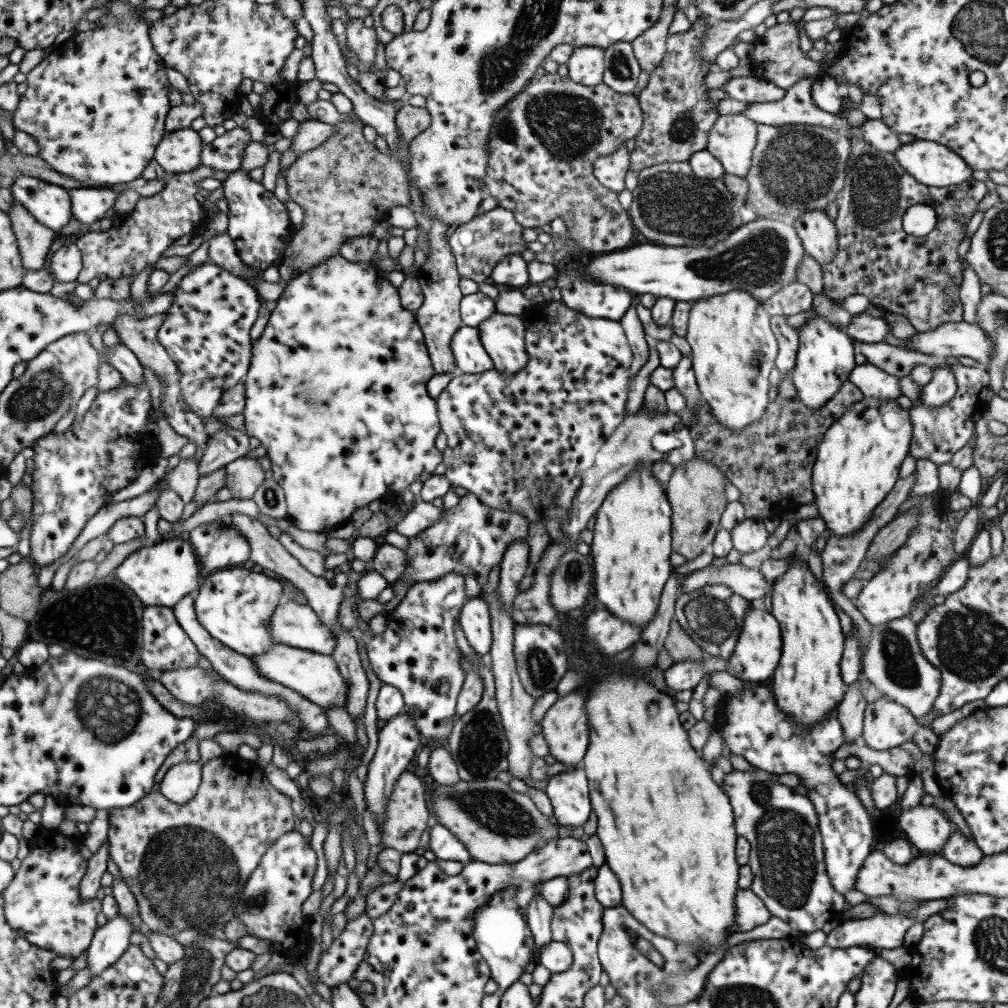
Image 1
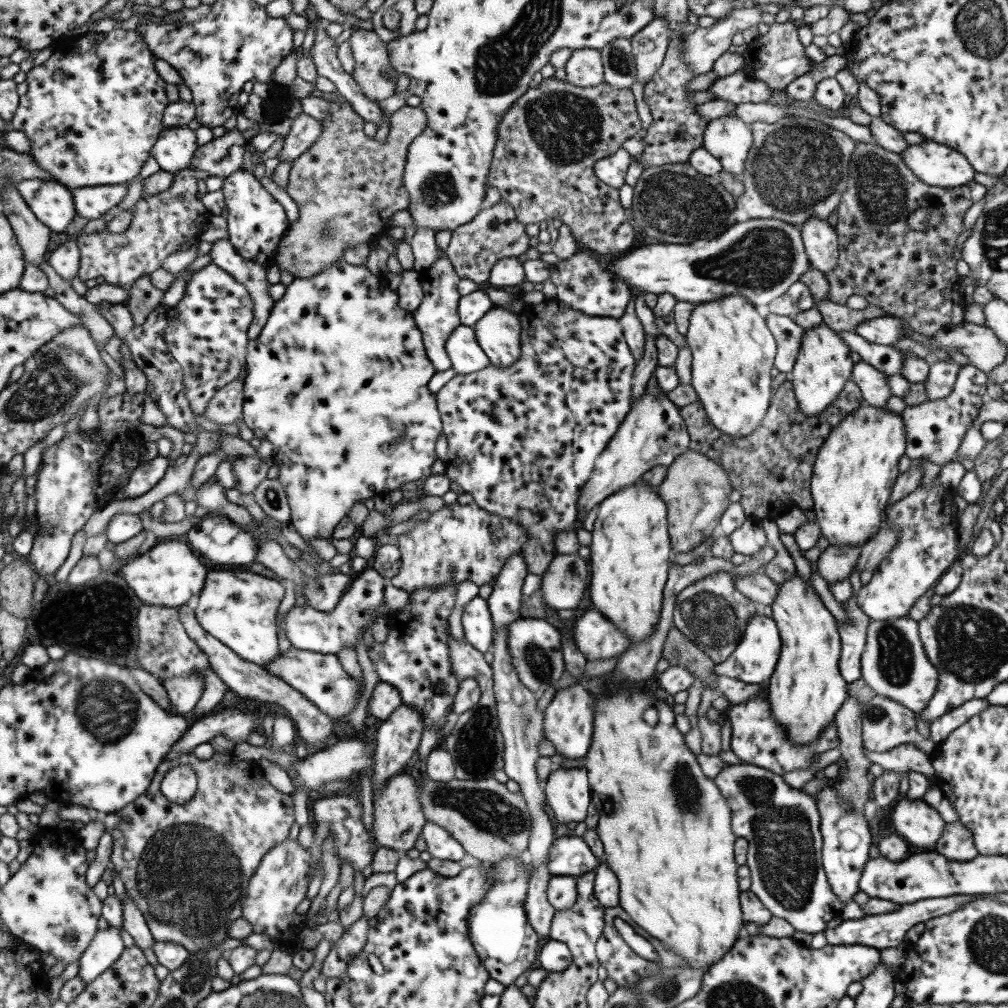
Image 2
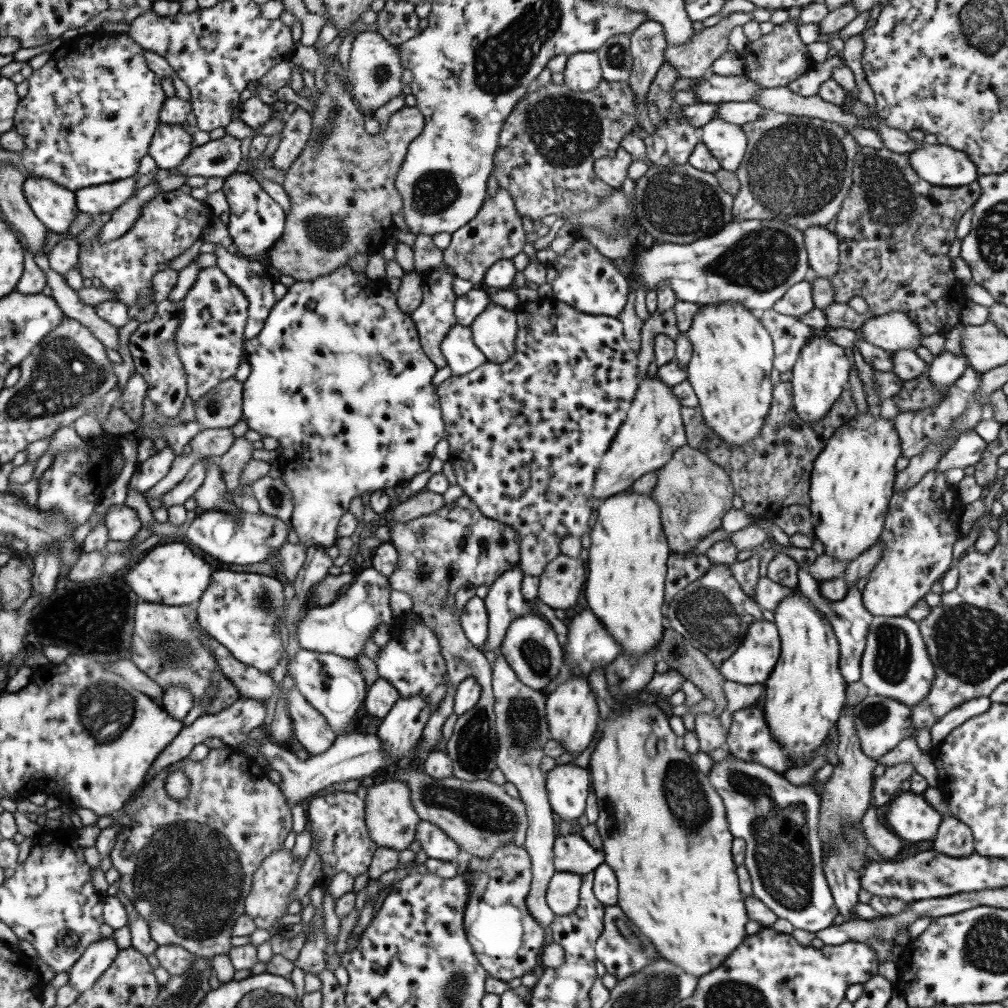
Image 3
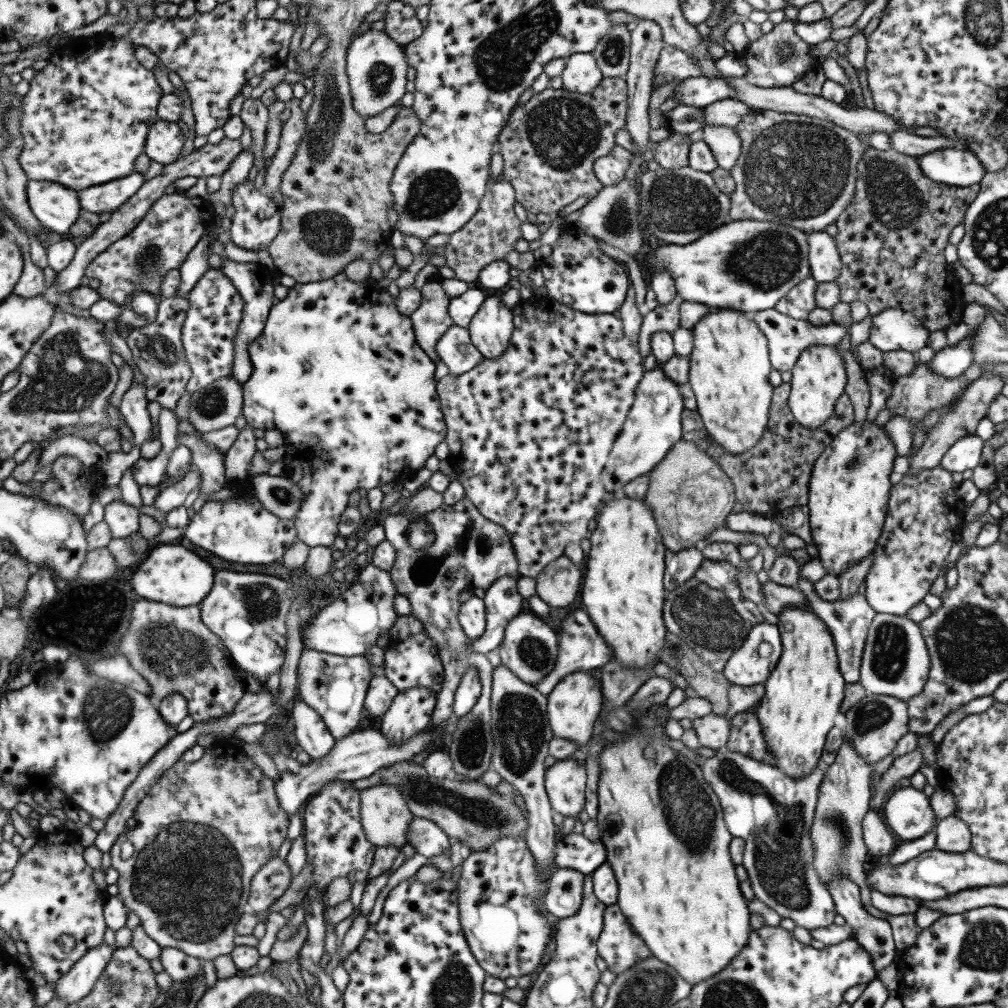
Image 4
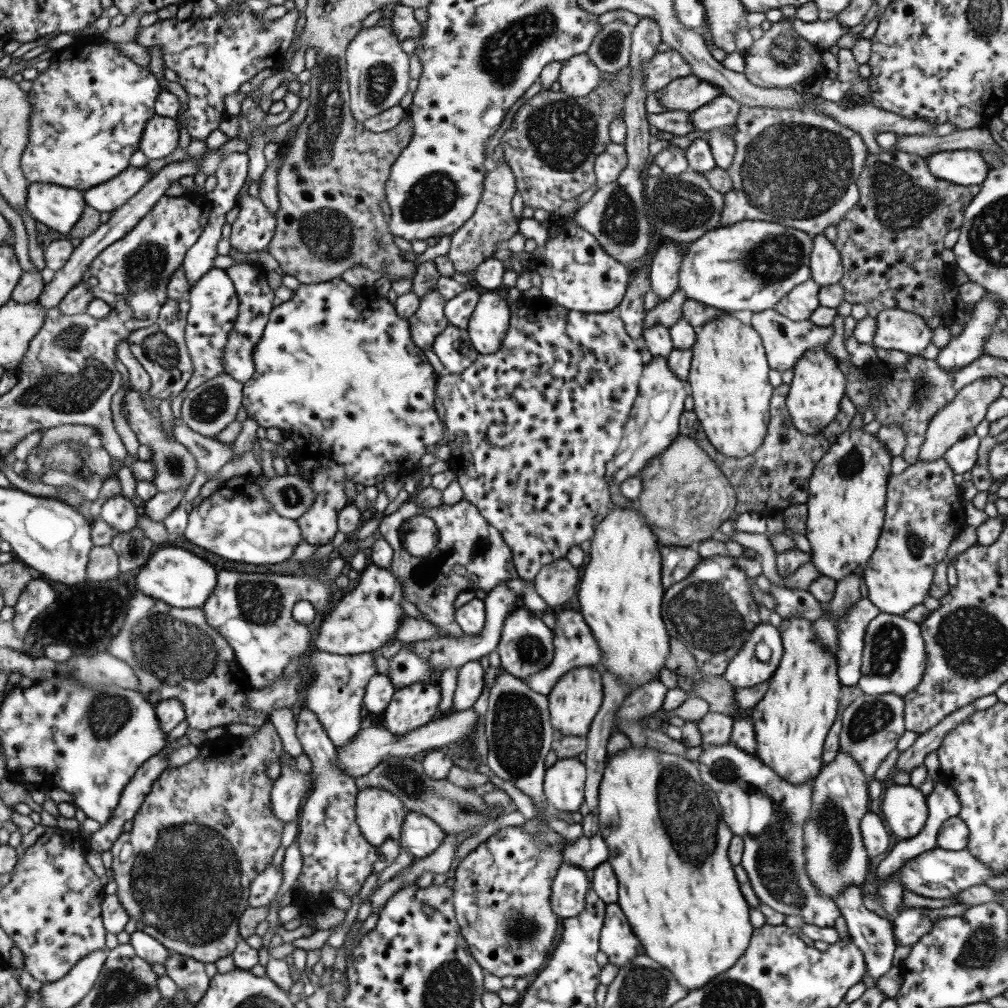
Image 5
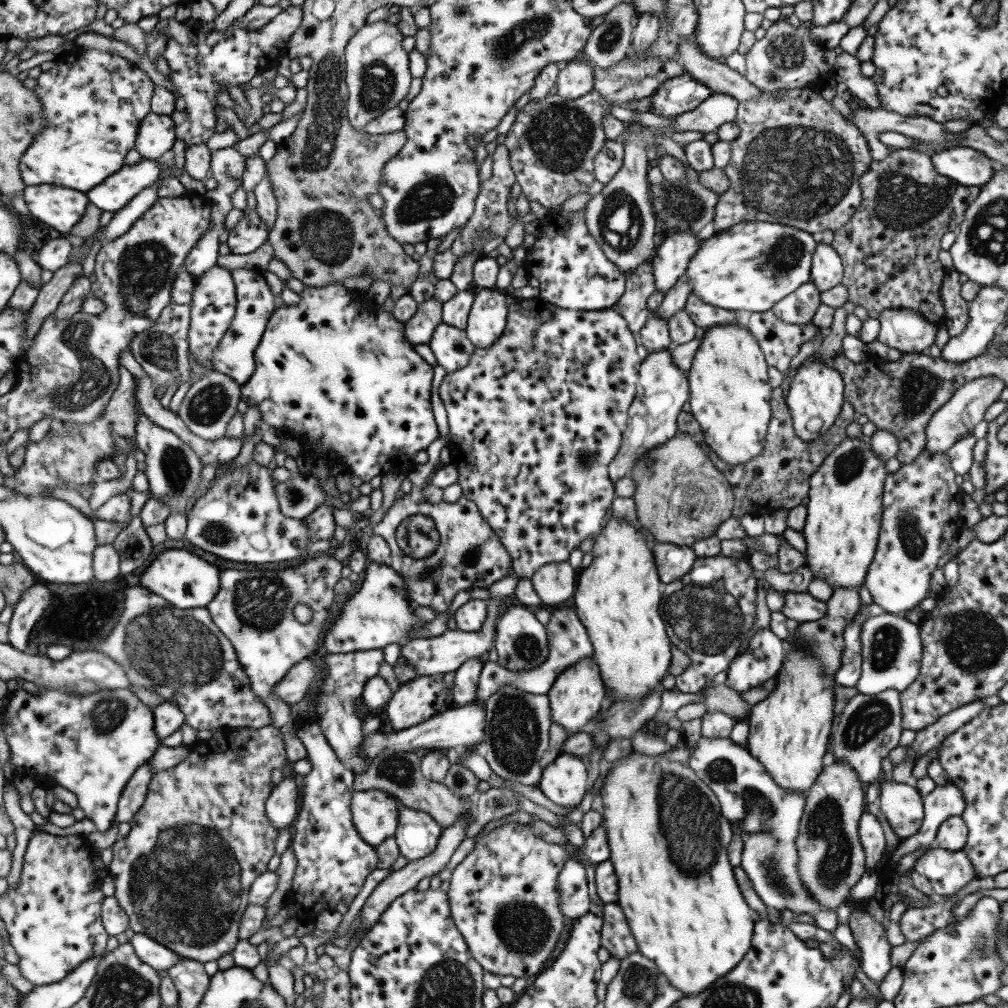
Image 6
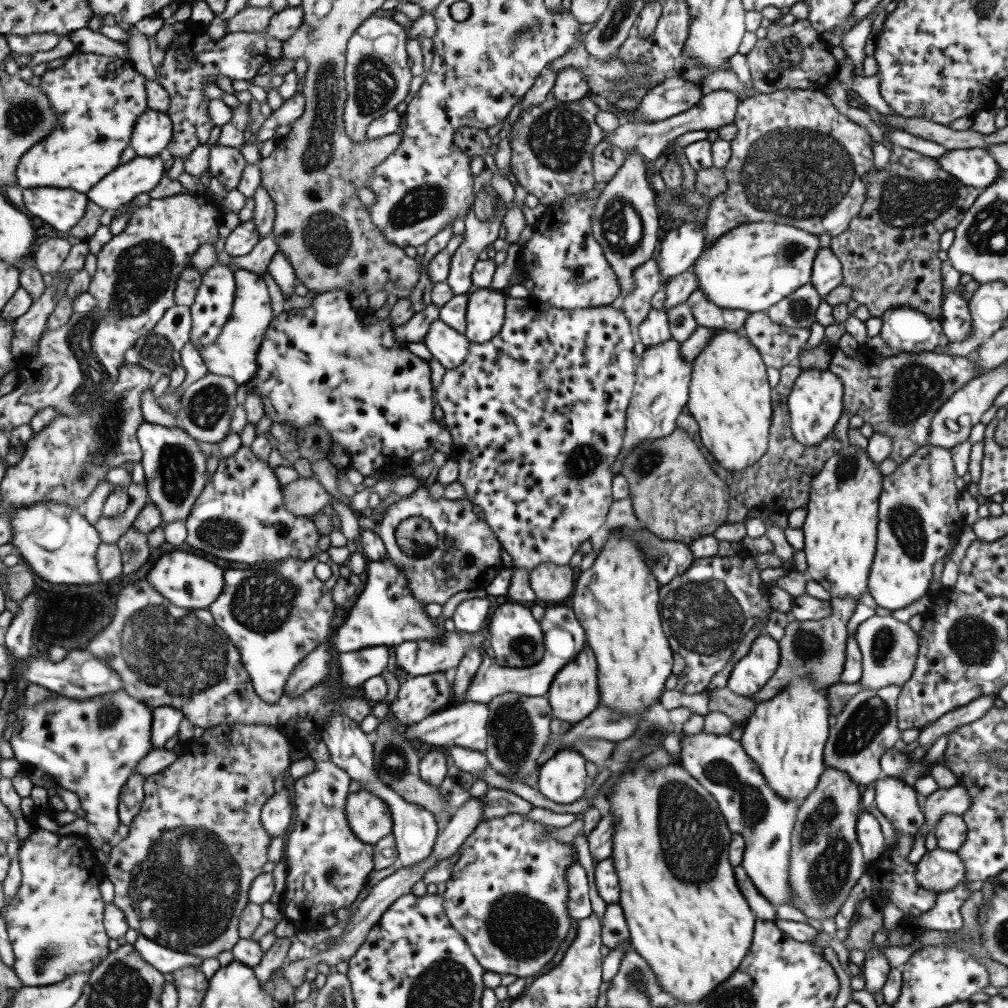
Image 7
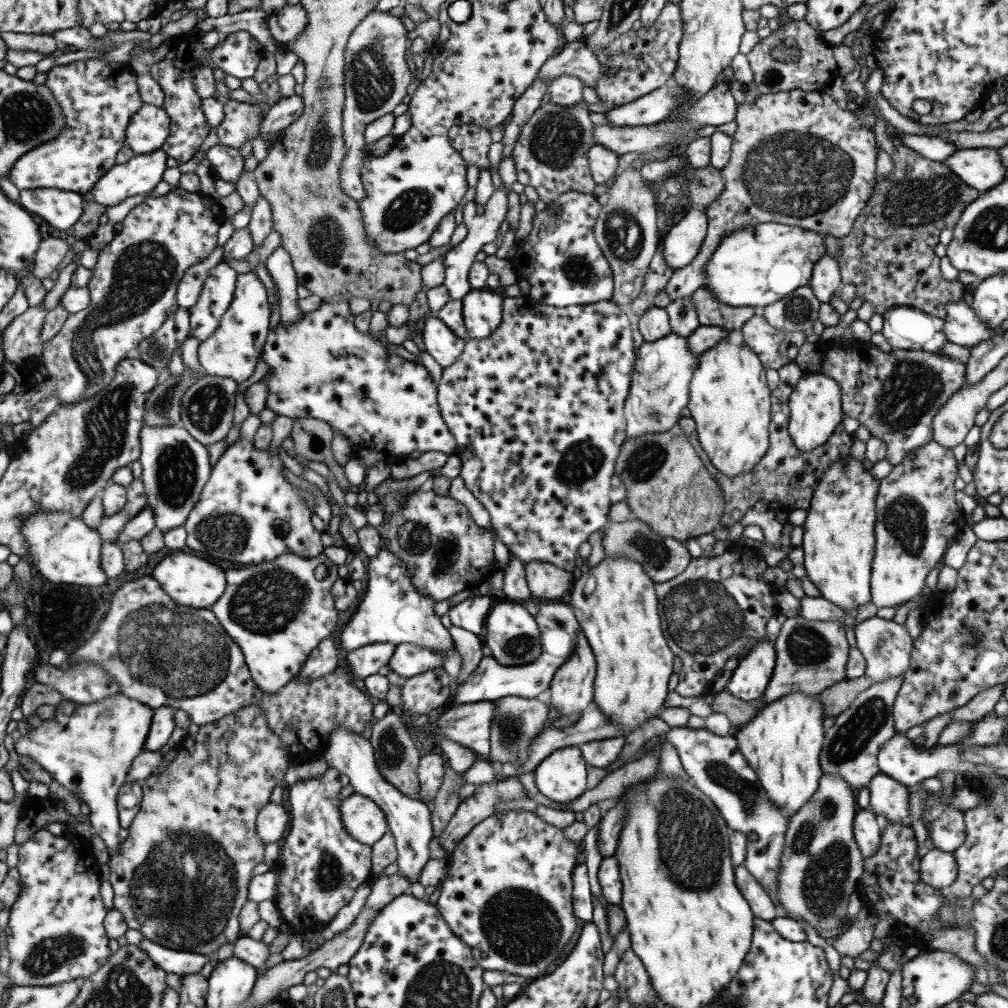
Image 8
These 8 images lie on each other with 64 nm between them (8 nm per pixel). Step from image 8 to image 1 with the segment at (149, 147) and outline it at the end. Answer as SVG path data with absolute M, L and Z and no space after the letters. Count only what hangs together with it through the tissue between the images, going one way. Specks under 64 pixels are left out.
M185 128L163 134L155 146L153 160L169 175L191 172L199 166L201 139L197 131Z

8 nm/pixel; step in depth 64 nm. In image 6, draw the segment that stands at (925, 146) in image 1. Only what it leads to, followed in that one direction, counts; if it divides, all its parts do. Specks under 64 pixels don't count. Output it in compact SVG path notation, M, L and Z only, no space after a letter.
M951 147L930 155L933 170L945 178L951 178L961 186L976 186L987 182L993 169L983 152L971 147Z

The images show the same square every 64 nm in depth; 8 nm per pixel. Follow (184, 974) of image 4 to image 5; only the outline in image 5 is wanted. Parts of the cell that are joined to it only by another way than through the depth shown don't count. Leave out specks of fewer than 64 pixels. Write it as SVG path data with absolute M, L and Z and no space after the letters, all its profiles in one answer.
M173 951L168 952L164 961L165 975L184 991L186 1000L194 1006L206 992L209 979L204 972L204 964L184 957Z

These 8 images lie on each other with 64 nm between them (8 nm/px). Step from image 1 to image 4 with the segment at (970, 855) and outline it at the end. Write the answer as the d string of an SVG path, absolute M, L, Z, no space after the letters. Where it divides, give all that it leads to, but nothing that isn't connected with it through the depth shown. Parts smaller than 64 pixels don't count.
M949 815L936 822L935 849L943 852L967 852L971 848L967 825L956 816Z

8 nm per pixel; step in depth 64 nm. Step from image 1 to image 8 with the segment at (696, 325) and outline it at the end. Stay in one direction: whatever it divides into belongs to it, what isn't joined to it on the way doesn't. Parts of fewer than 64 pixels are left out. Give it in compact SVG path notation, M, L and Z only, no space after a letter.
M725 338L699 355L690 377L686 407L695 423L700 448L723 476L746 474L767 452L770 390L761 361L747 345L731 344Z

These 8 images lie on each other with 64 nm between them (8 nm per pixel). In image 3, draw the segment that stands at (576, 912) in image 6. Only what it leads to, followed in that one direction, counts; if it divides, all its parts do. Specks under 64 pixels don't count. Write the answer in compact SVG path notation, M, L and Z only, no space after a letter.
M554 872L547 882L545 900L557 916L567 915L579 903L581 875L573 872Z

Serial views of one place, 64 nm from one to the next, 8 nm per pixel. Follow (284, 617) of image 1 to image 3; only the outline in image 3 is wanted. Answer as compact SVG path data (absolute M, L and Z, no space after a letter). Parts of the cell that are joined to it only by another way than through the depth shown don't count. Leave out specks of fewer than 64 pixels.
M371 567L355 571L354 580L343 590L335 602L325 607L306 605L297 620L295 640L303 650L316 653L336 654L347 659L354 658L367 638L381 622L392 623L395 619L389 609L388 578Z

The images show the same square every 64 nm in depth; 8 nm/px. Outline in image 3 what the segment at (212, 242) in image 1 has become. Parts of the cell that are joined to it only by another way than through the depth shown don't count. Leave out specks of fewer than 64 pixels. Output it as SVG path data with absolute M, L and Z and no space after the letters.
M217 244L215 251L212 253L215 257L215 265L223 274L230 278L230 281L239 287L239 290L245 295L247 299L247 322L243 326L243 340L246 343L253 343L253 339L258 335L262 329L263 323L269 314L272 306L275 304L275 298L271 292L273 280L267 275L267 266L261 262L250 261L247 258L238 258L232 252L228 252L226 248Z

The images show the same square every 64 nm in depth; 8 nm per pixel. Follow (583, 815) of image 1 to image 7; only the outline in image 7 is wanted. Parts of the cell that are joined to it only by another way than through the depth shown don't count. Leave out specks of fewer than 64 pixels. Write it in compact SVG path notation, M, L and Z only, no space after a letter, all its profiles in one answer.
M568 747L559 749L538 766L537 790L557 804L571 804L585 794L589 780L583 764L585 759Z

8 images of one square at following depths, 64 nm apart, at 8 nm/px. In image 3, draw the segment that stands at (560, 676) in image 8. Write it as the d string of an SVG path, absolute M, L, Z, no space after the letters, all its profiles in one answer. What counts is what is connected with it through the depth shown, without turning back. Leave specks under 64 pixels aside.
M569 676L563 683L558 682L546 696L544 716L549 737L563 744L565 752L569 754L583 752L593 740L599 718L595 695L589 688L585 676Z

